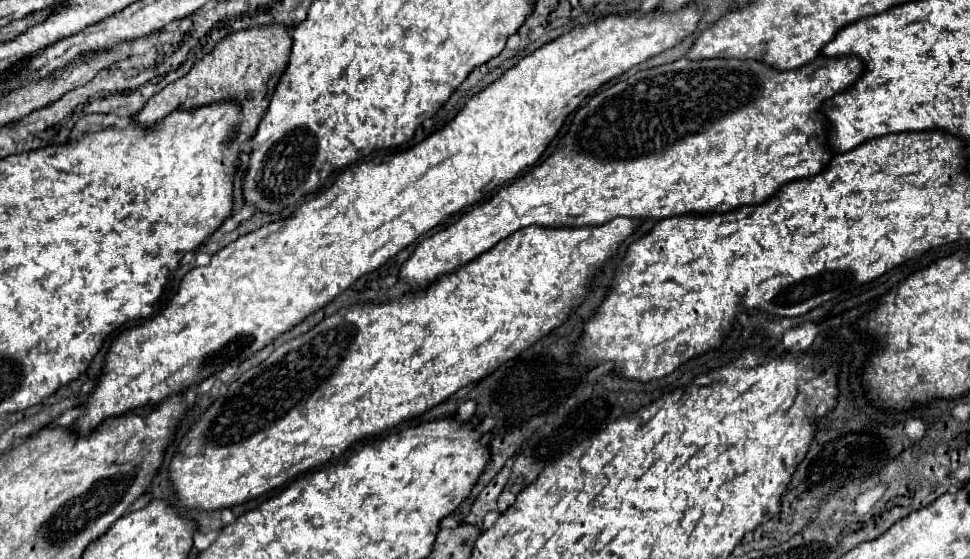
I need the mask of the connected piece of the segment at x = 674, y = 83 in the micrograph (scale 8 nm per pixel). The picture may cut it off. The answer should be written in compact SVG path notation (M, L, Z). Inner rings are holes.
M854 55L850 57L816 57L814 61L810 61L808 65L800 67L800 69L792 69L792 71L778 71L772 69L760 61L738 61L738 59L702 59L702 61L690 61L690 59L678 59L674 63L668 65L660 65L660 67L652 67L652 69L644 69L638 71L634 75L630 75L630 79L626 81L618 81L616 85L592 95L584 107L580 107L572 119L572 125L568 129L568 133L560 139L558 149L538 167L534 167L532 171L528 171L526 175L518 177L514 183L502 187L490 201L476 205L474 209L466 211L458 223L434 233L432 237L424 239L418 243L418 247L414 249L414 253L410 255L410 259L400 267L398 273L398 281L408 285L410 291L424 291L428 285L432 285L438 277L448 275L458 271L462 265L466 265L468 261L480 257L482 253L486 253L488 249L492 249L498 241L506 239L508 235L516 233L518 229L530 227L530 225L538 225L538 227L590 227L590 225L604 225L616 217L630 217L630 219L666 219L666 217L678 217L678 215L710 215L710 213L728 213L732 209L744 207L744 205L760 205L764 201L768 201L772 197L772 193L776 193L776 189L788 185L790 181L796 179L806 179L812 177L816 173L820 173L826 163L830 161L832 153L828 151L828 141L826 141L826 125L824 125L824 117L820 113L820 105L824 103L824 99L830 99L836 91L844 91L848 89L858 77L862 75L862 61Z

